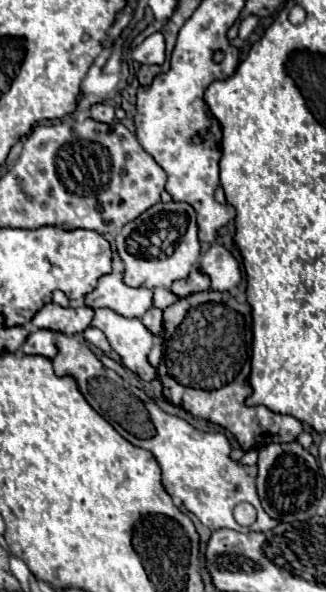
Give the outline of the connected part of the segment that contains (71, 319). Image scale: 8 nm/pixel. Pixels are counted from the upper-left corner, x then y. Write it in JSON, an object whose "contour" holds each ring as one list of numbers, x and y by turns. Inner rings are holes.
{"contour":[[48,303,32,317,32,325,38,329,60,331,64,335,76,335,76,333,82,333,90,325,92,317,94,317,94,311,88,307,64,309,56,303]]}

